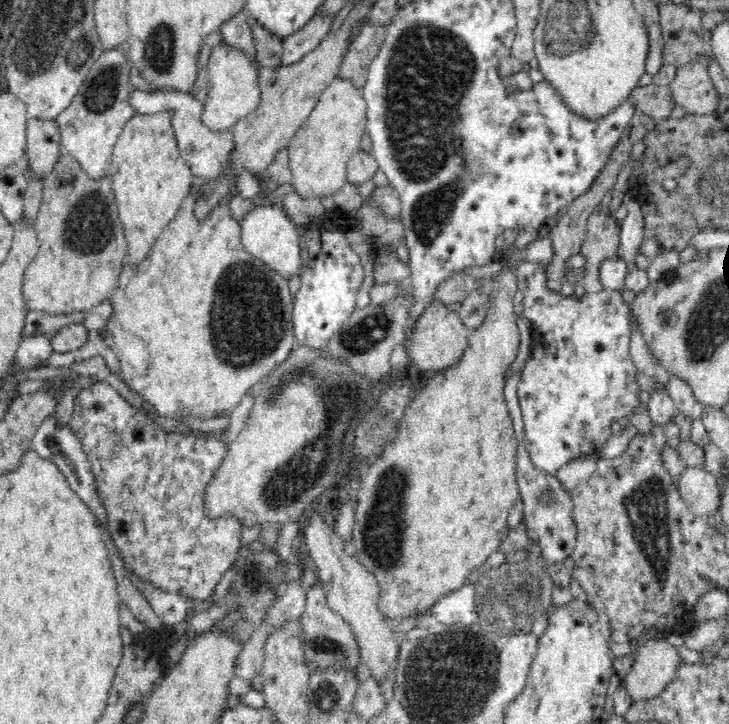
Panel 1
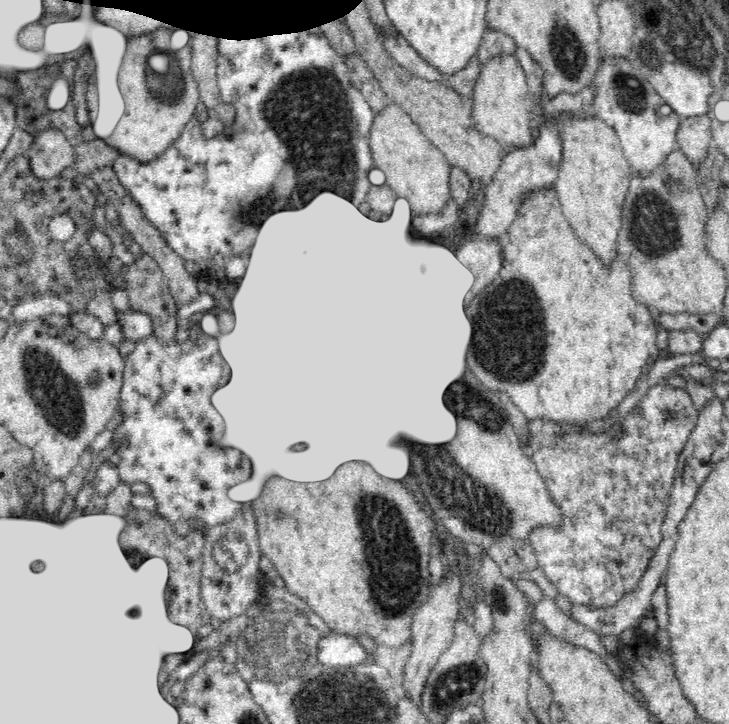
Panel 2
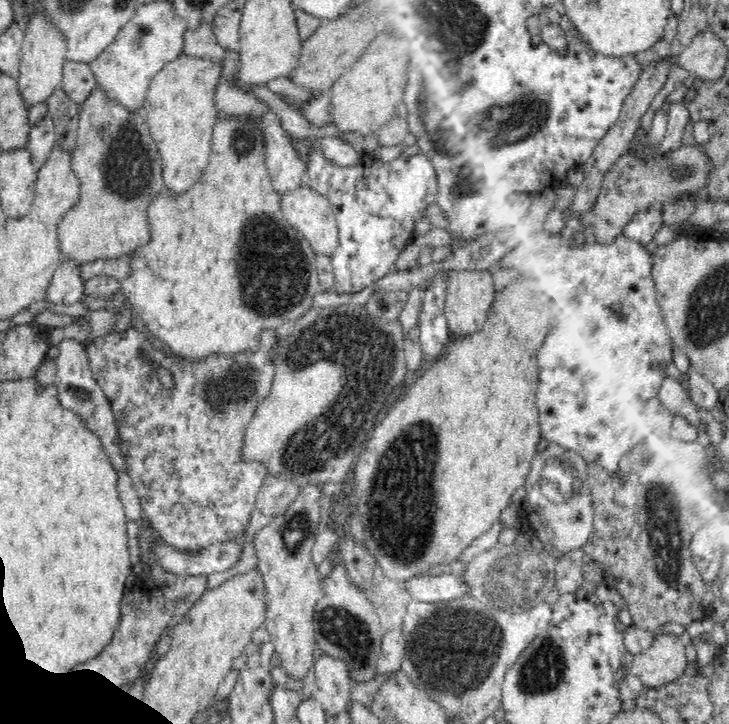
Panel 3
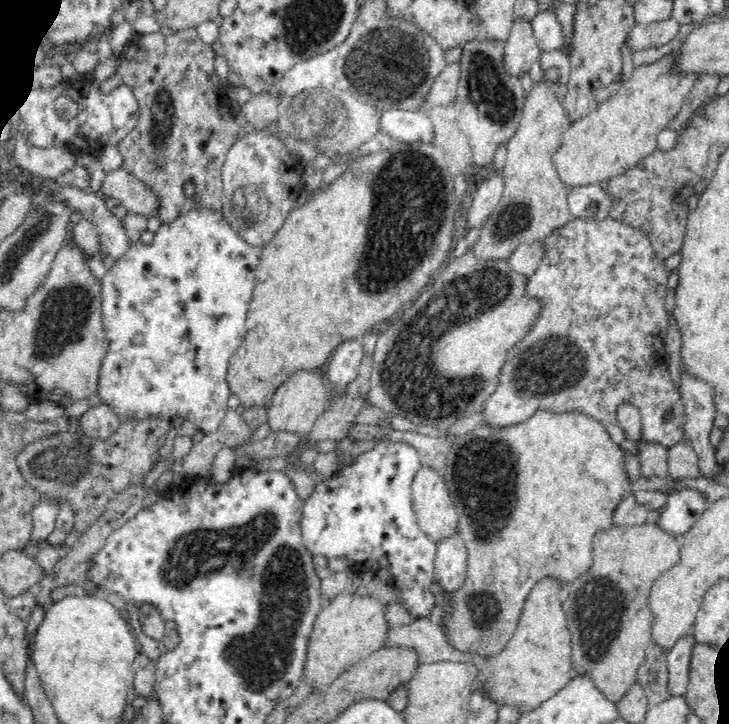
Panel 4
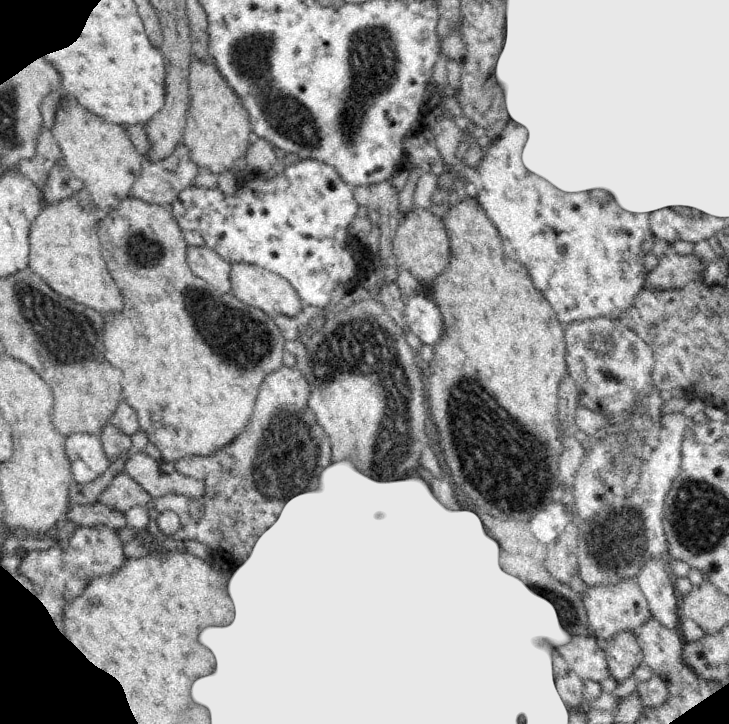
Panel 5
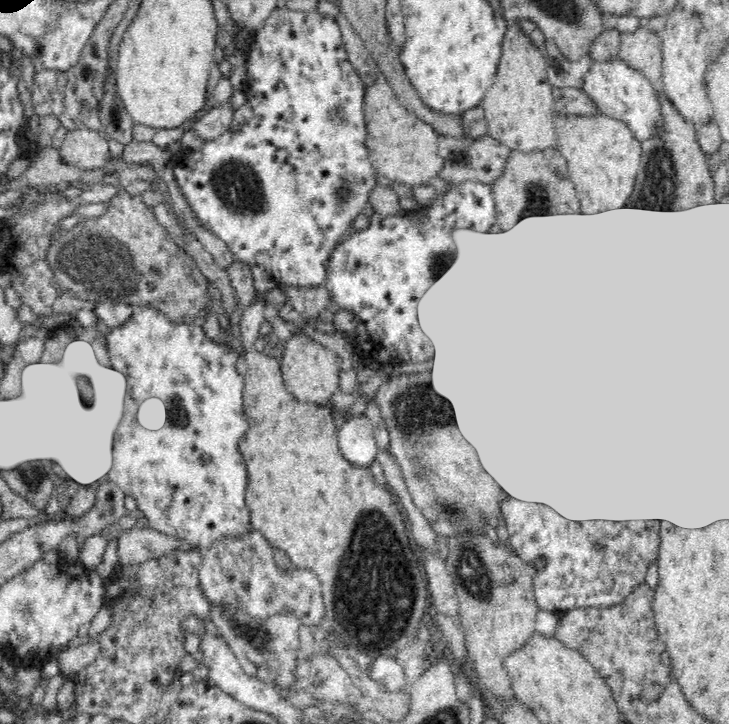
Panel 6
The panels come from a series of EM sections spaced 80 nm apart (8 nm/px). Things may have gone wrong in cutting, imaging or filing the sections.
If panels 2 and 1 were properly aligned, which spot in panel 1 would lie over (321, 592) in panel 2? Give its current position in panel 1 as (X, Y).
(459, 550)

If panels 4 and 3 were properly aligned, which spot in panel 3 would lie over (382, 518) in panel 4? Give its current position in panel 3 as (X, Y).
(363, 203)

